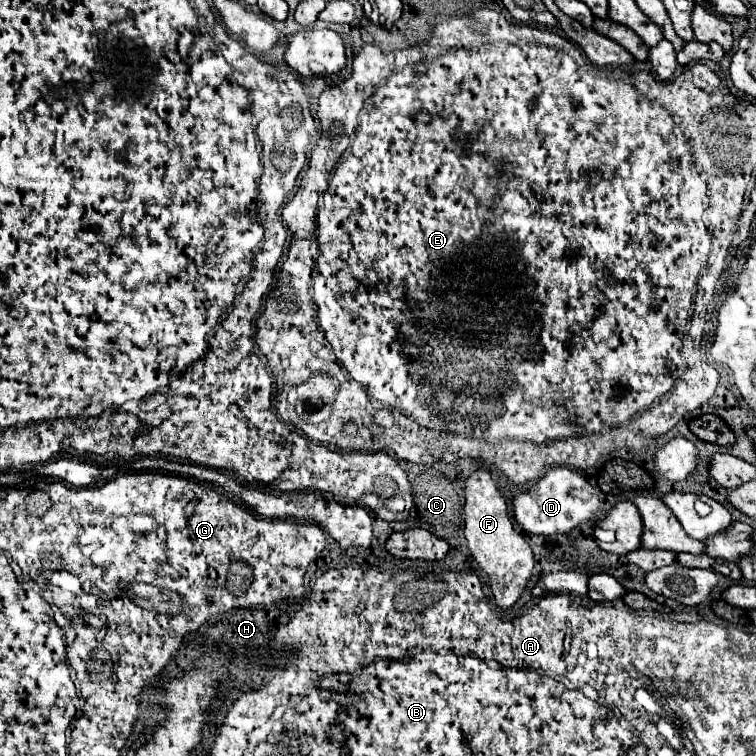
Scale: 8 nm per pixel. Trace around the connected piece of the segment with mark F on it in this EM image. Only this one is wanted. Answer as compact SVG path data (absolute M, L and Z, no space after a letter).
M477 469L465 481L465 539L475 561L489 575L497 605L501 609L513 607L533 575L535 559L525 537L515 531L507 513L507 503L485 469Z

